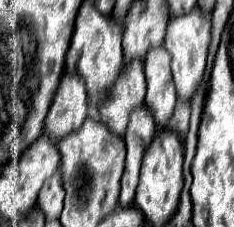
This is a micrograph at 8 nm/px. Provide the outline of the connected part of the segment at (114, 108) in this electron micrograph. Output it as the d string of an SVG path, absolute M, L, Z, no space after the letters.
M135 61L123 67L119 79L113 87L111 103L103 103L99 107L99 115L111 131L117 135L123 135L129 123L129 115L135 111L135 107L145 105L145 75L143 75L143 63Z

